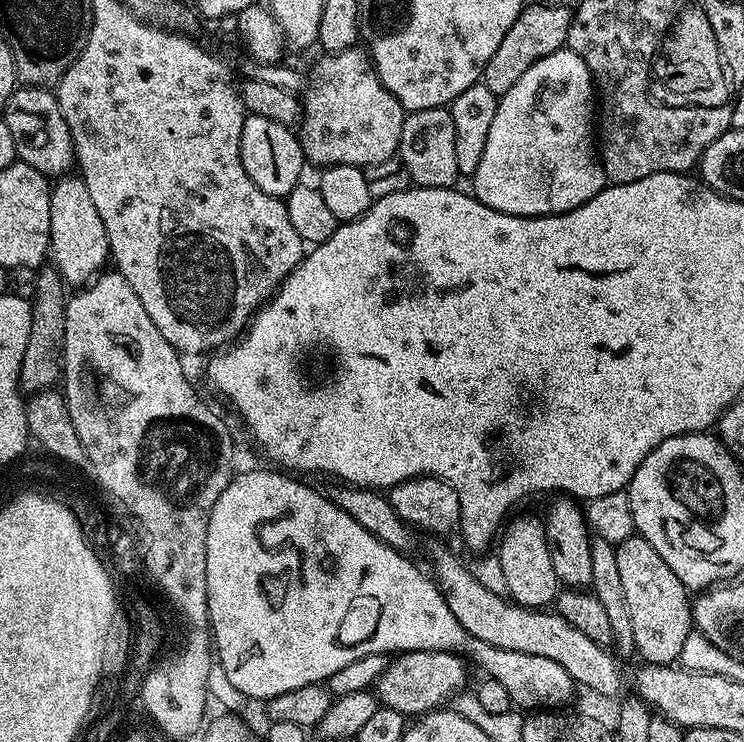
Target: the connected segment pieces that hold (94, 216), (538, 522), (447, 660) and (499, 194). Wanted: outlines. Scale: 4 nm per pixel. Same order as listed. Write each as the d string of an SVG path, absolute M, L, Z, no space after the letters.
M67 174L59 177L51 185L50 194L50 260L55 265L60 277L68 286L84 286L93 278L105 271L110 260L108 251L108 239L106 238L106 226L102 226L102 218L98 215L98 209L90 199L90 190L86 190L86 182L78 174Z
M520 516L511 520L507 521L498 540L498 555L502 574L506 577L508 596L524 608L547 609L558 595L558 581L554 574L554 562L550 562L550 550L546 546L543 519Z
M402 652L389 659L386 670L374 685L376 699L390 710L398 710L406 718L419 718L453 699L468 680L468 668L463 655L455 652Z
M567 46L558 49L554 54L546 54L546 58L534 62L534 66L530 66L530 70L526 70L526 74L522 74L522 78L518 78L518 82L514 82L514 86L510 86L510 90L506 90L506 94L499 97L494 122L490 126L490 134L486 137L486 150L482 150L482 159L478 161L478 170L474 170L470 184L471 195L477 200L511 216L557 216L590 202L594 194L606 187L604 166L600 163L598 144L594 139L594 81L586 62L582 62L578 54L571 52Z

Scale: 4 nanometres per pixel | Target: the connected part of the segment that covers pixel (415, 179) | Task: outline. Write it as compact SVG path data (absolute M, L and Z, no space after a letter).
M447 107L418 110L405 115L398 160L404 163L413 185L418 188L451 188L461 179L454 158L454 118Z

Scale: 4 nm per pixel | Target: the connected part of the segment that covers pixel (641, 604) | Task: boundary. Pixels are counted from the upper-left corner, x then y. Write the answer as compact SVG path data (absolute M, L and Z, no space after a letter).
M635 534L615 545L615 550L622 590L626 594L626 607L630 609L630 623L634 625L636 656L644 659L643 663L648 666L675 665L687 636L694 630L693 601L689 589L685 588L678 574L666 566L662 554L658 554L646 538Z

